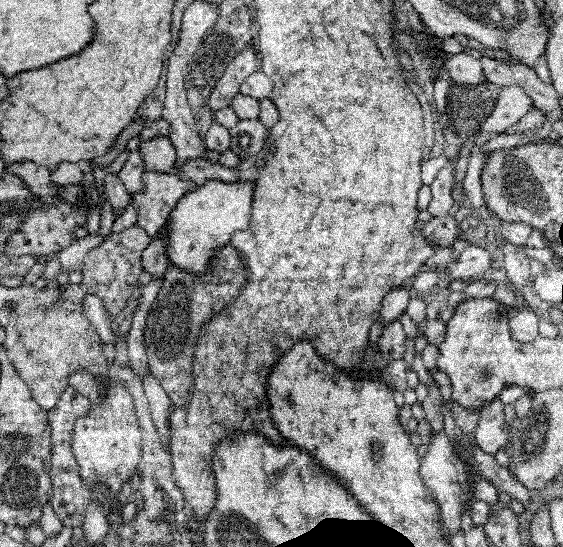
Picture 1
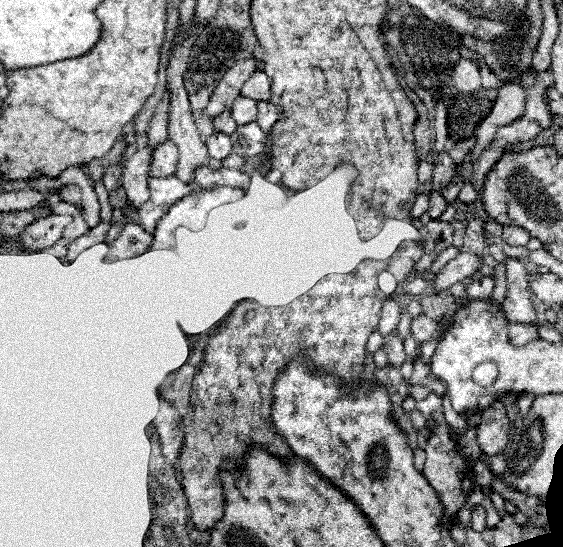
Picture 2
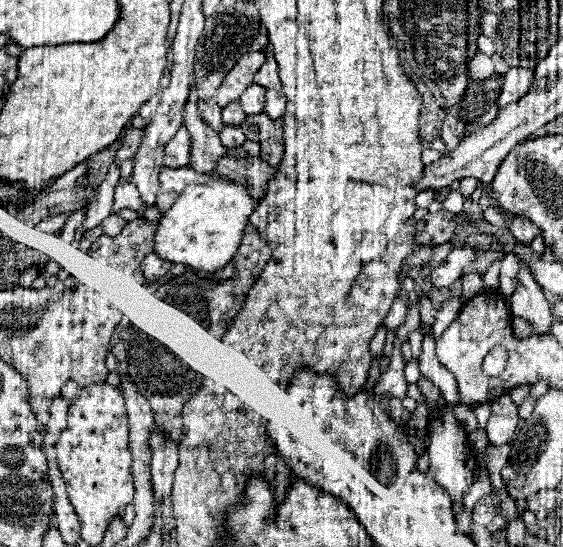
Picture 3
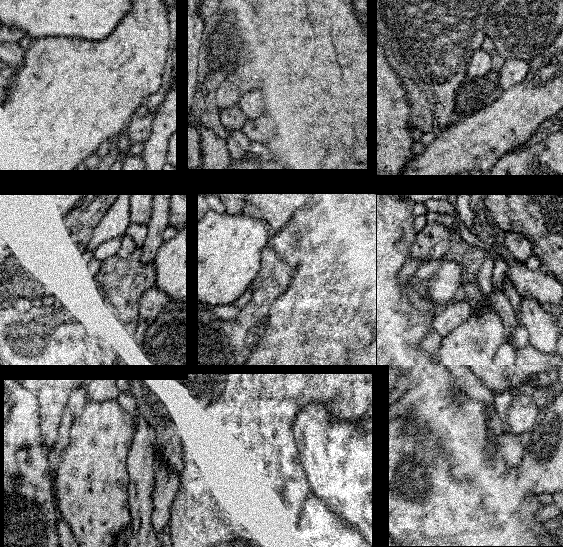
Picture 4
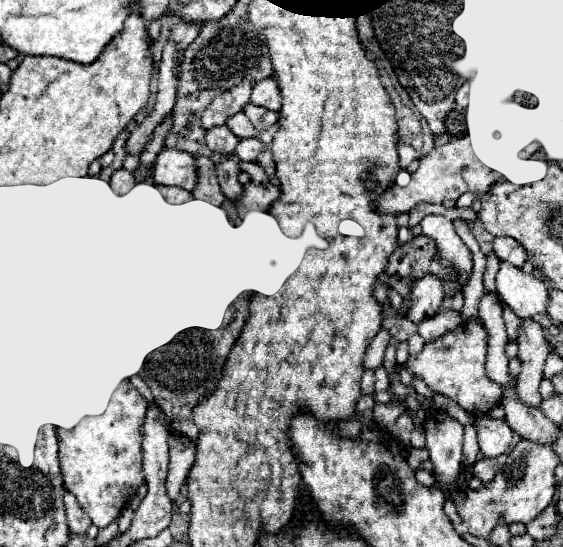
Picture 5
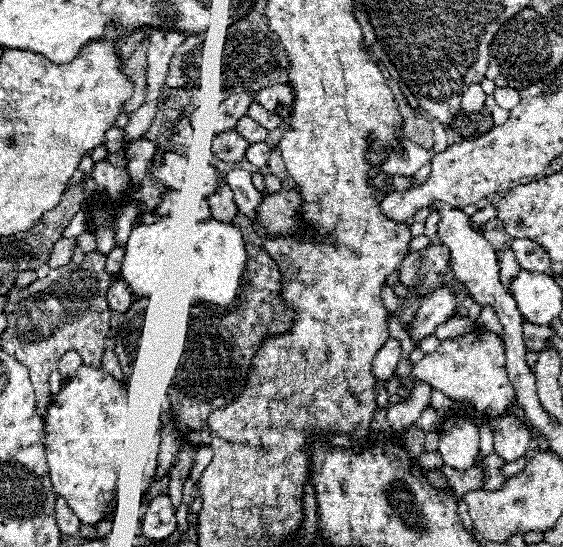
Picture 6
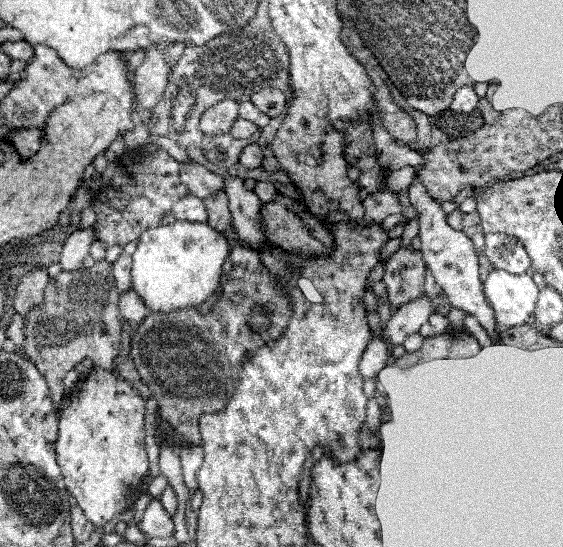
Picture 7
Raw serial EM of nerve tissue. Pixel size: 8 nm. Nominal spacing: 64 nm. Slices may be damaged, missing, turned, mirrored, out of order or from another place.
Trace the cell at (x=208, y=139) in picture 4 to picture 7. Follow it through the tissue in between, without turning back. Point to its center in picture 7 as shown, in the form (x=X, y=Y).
(x=218, y=204)

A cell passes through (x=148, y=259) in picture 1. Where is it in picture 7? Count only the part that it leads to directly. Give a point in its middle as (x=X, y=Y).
(x=132, y=310)

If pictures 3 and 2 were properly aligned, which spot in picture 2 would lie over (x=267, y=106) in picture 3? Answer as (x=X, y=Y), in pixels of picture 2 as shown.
(x=257, y=121)

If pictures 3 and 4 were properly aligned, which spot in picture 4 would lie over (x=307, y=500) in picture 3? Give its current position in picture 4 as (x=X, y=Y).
(x=318, y=506)

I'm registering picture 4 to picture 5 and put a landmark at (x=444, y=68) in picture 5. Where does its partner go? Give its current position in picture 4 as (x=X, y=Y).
(x=451, y=44)

